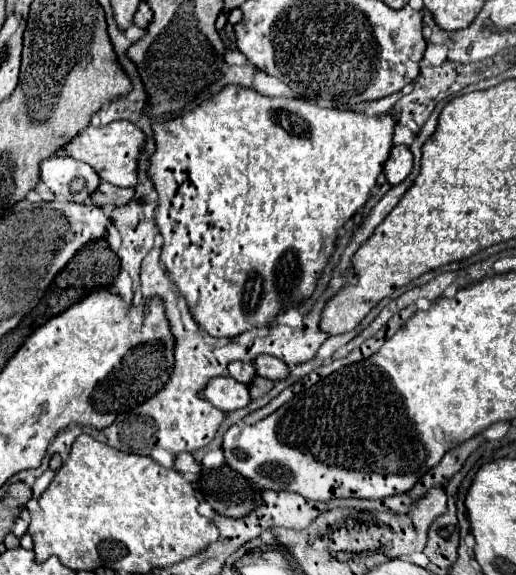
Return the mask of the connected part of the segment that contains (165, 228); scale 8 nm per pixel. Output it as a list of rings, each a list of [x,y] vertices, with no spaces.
[[[236,84],[226,86],[212,100],[202,102],[198,108],[188,112],[178,120],[170,120],[164,124],[154,124],[156,152],[150,158],[150,180],[158,192],[158,208],[156,208],[156,226],[164,238],[164,246],[160,250],[160,260],[180,292],[186,298],[188,310],[194,322],[210,336],[216,338],[236,338],[242,332],[270,326],[276,316],[286,306],[298,306],[316,288],[316,282],[334,254],[334,246],[338,240],[338,230],[366,204],[370,190],[376,186],[378,176],[382,174],[384,162],[388,160],[388,152],[392,148],[392,128],[396,120],[390,114],[382,116],[366,116],[350,110],[332,110],[320,108],[306,100],[290,100],[290,98],[270,98],[262,96],[252,88],[242,88]]]

